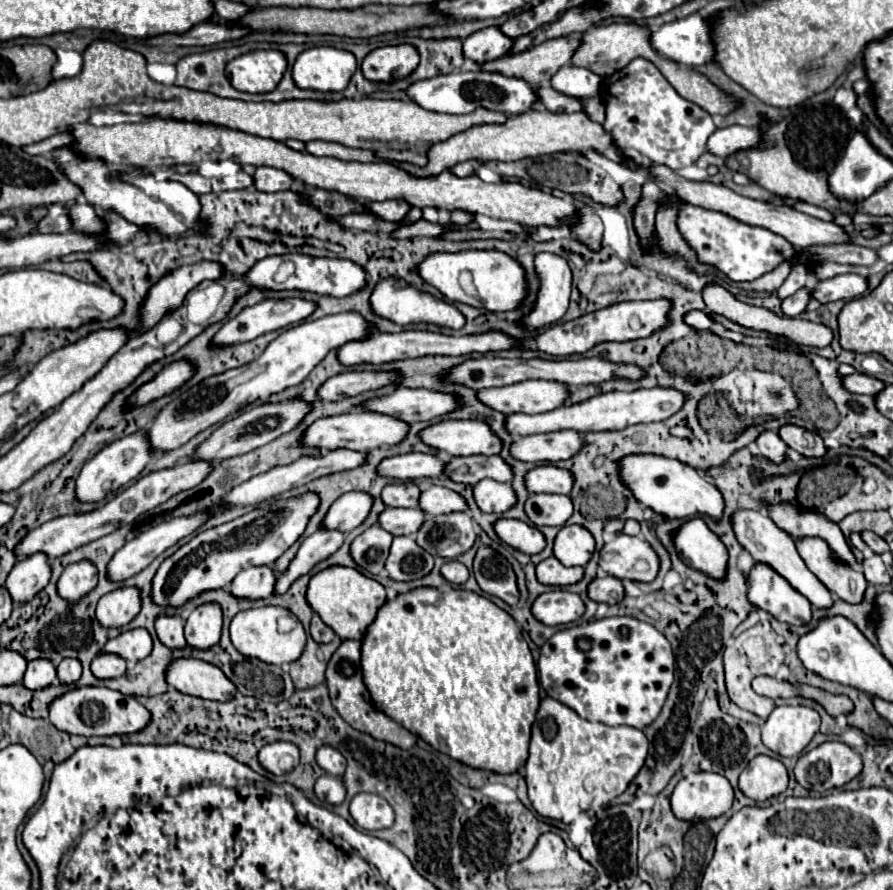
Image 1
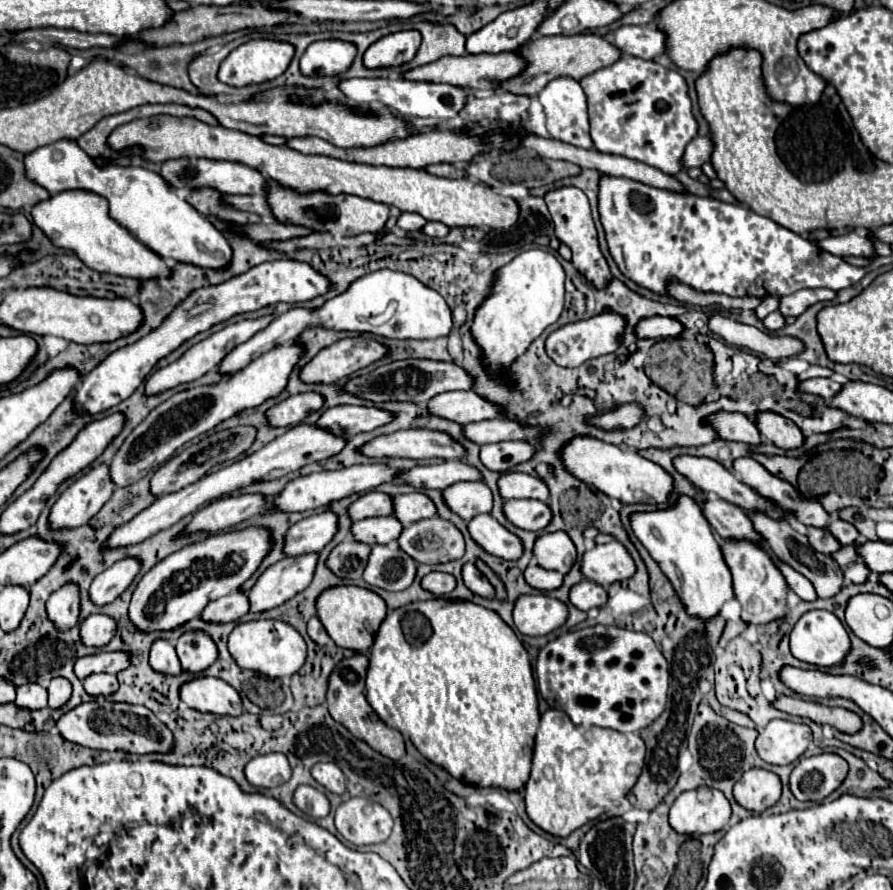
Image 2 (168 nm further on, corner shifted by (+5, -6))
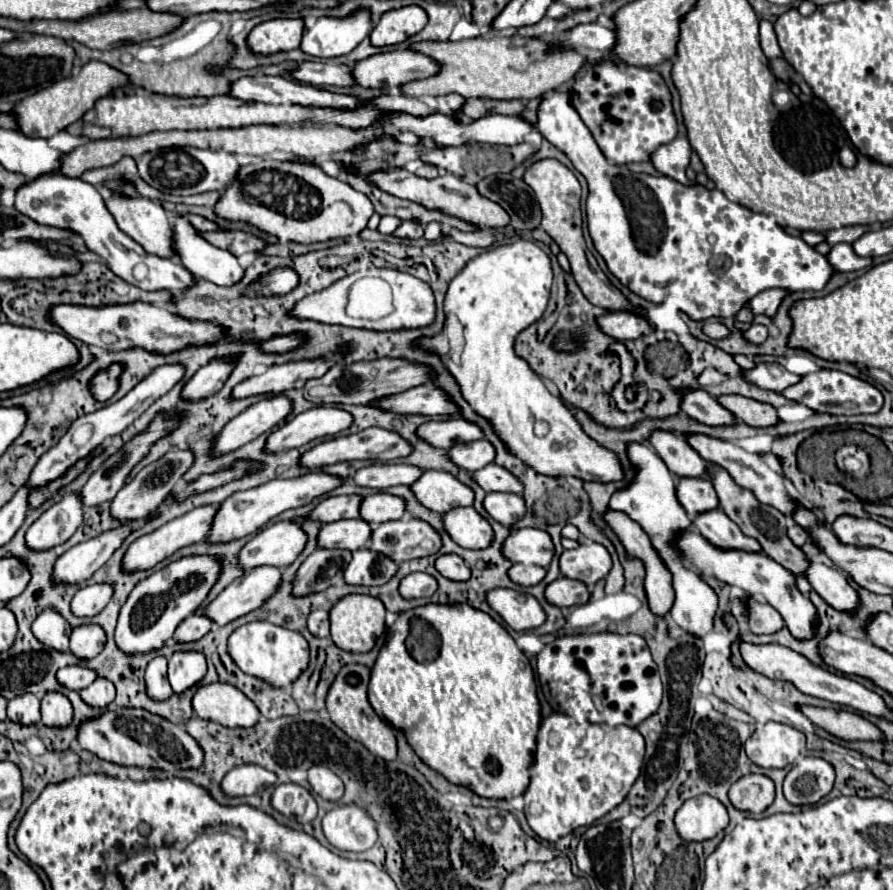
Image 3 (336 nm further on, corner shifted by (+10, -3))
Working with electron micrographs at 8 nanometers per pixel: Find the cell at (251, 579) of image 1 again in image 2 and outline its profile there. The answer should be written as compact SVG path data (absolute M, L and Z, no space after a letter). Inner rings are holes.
M235 590L215 602L209 602L201 612L207 622L235 622L249 612L249 598L245 592Z

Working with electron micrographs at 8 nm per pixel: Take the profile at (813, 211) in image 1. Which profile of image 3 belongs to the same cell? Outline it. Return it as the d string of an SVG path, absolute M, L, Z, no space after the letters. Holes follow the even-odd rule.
M676 137L674 141L670 141L668 145L658 147L652 155L650 155L650 163L656 167L656 171L660 171L662 175L676 179L676 181L686 185L694 183L686 179L684 171L690 163L690 143L686 137Z

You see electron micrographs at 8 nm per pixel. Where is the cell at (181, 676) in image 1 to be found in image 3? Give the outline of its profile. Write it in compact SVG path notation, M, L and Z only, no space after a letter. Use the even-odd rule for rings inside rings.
M228 683L200 687L192 705L200 719L208 719L224 727L254 727L260 717L258 707Z

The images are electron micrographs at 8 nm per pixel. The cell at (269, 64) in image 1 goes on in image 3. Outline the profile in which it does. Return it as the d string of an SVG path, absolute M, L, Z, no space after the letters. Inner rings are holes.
M270 19L252 29L248 45L254 53L270 55L276 51L290 51L300 47L304 33L304 19Z

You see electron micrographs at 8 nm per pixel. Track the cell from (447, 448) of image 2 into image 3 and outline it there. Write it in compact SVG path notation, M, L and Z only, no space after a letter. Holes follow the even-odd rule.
M370 427L370 429L364 429L364 431L360 431L360 433L354 433L354 435L336 437L336 439L318 443L316 447L312 447L310 451L306 451L306 453L300 455L298 465L312 471L312 469L320 469L320 467L324 467L324 465L334 465L334 463L340 463L340 461L354 461L354 459L392 461L392 459L410 455L410 451L412 451L412 447L410 447L398 433L386 431L386 429L380 429L380 427Z

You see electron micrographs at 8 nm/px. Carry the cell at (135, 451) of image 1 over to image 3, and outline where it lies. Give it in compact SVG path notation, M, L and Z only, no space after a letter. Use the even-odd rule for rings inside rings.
M78 493L64 495L60 503L44 511L26 531L26 547L32 551L48 551L66 543L82 523L82 503Z

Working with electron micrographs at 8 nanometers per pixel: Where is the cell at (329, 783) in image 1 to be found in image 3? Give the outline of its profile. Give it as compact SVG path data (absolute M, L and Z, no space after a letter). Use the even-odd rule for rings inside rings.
M296 783L278 785L272 793L272 807L288 819L294 817L298 823L308 823L316 817L316 801Z

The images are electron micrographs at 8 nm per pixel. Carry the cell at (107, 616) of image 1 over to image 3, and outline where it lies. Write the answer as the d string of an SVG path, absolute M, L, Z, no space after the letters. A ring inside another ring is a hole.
M80 625L70 635L70 651L78 659L96 657L106 643L106 633L98 625Z

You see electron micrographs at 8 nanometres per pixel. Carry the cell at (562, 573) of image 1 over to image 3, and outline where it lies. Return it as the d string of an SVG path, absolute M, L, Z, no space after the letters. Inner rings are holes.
M514 563L510 569L508 569L508 577L518 583L518 585L536 585L544 579L546 575L546 569L538 567L538 565L522 565L522 563Z

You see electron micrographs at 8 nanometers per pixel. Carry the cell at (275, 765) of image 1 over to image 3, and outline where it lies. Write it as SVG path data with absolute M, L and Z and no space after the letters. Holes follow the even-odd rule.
M242 765L242 767L234 767L234 771L230 771L222 779L220 789L228 797L244 797L244 795L254 795L256 791L268 785L274 785L276 779L278 777L272 771L266 771L264 767Z

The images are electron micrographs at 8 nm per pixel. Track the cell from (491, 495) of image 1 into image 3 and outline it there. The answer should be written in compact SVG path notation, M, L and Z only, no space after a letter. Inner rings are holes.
M424 471L412 485L416 499L430 511L446 513L454 507L472 505L474 493L456 477L444 471Z

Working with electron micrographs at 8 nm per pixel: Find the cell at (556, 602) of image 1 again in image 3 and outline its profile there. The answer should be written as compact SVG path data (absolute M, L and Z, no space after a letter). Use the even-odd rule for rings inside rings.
M492 589L486 593L486 603L514 629L530 631L546 621L546 613L540 603L526 593L514 589Z

